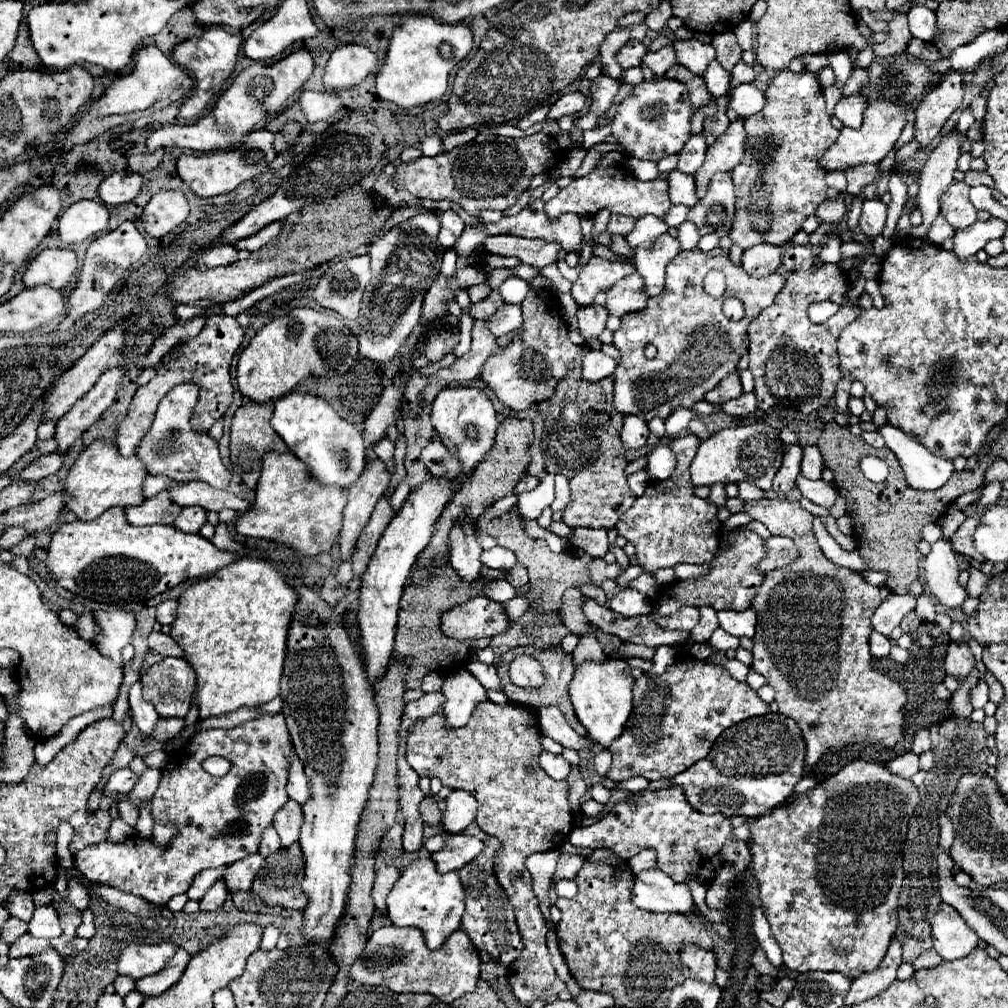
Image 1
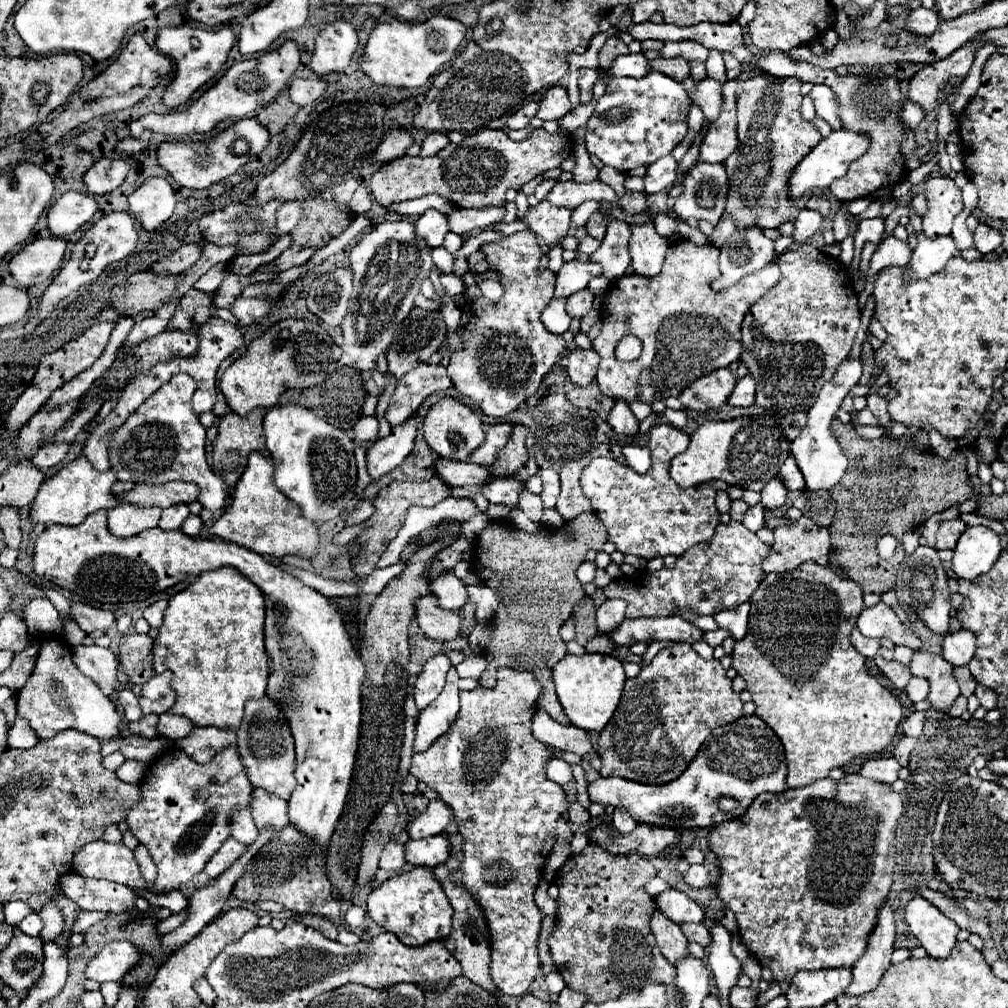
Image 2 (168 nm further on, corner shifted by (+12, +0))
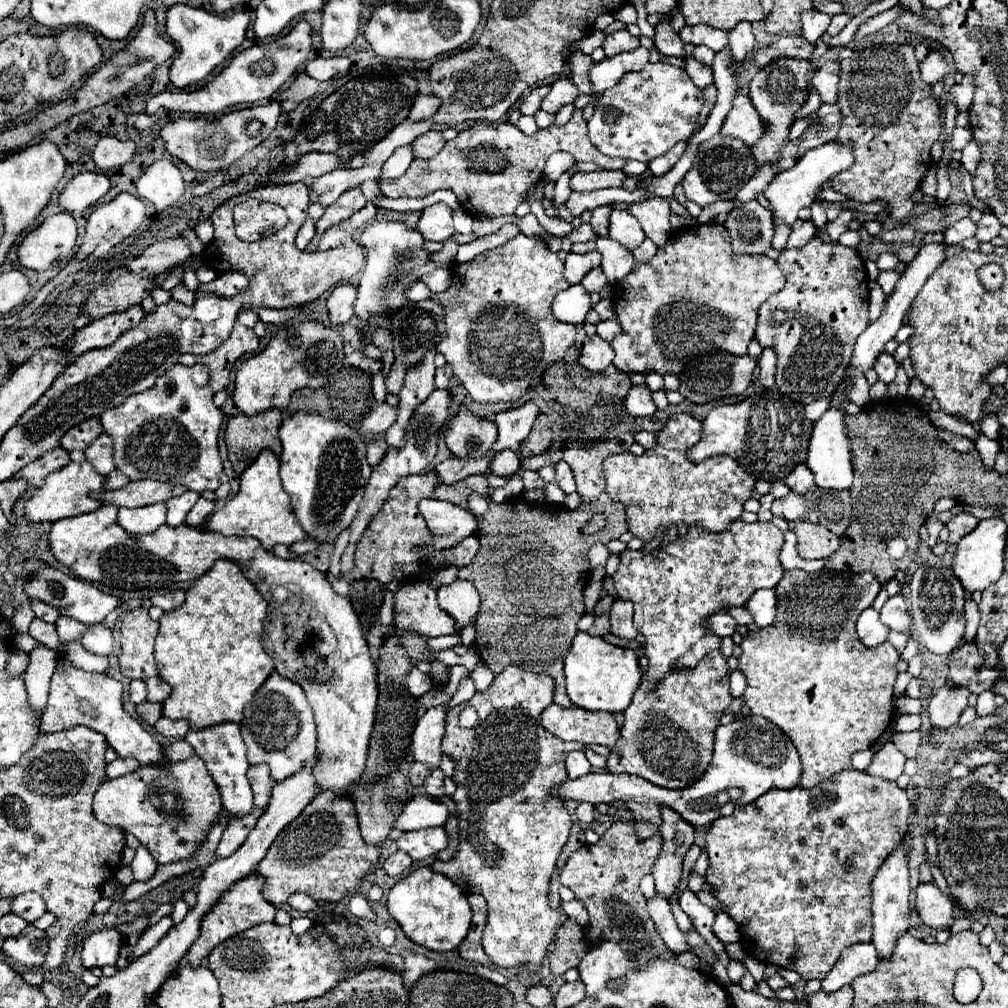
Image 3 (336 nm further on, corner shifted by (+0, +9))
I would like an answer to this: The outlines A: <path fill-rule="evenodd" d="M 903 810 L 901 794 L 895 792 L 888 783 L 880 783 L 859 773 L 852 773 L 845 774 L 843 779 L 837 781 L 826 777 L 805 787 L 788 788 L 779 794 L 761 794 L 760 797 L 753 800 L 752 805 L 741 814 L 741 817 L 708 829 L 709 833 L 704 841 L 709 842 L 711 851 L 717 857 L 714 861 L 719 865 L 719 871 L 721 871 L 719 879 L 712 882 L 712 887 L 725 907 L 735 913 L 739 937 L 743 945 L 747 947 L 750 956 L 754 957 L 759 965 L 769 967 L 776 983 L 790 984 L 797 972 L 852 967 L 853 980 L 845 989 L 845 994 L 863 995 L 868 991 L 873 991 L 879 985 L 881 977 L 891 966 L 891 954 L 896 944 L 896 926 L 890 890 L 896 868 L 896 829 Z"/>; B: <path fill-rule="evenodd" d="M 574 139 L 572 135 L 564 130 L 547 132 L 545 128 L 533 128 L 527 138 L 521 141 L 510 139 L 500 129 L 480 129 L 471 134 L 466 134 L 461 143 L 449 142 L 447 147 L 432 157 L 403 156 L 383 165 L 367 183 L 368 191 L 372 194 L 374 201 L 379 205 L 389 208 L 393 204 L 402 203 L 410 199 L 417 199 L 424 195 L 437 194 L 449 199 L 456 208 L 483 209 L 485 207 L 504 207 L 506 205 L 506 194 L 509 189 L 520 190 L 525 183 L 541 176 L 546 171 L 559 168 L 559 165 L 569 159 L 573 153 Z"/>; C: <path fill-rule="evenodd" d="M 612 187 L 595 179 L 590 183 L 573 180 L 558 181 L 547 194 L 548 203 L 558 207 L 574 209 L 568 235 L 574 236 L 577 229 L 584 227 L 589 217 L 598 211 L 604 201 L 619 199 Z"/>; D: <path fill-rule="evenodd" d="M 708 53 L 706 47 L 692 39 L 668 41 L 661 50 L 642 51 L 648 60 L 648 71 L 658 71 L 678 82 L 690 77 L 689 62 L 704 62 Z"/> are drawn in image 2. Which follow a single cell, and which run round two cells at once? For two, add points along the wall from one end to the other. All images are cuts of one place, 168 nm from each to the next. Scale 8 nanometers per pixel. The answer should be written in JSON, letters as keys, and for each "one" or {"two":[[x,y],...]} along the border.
{"A":{"two":[[889,899],[885,899],[879,905],[876,922],[868,934],[864,951],[852,967]]},"B":"one","C":{"two":[[603,201],[596,199],[584,200],[574,209]]},"D":{"two":[[648,60],[661,55],[665,57],[680,56],[688,62]]}}

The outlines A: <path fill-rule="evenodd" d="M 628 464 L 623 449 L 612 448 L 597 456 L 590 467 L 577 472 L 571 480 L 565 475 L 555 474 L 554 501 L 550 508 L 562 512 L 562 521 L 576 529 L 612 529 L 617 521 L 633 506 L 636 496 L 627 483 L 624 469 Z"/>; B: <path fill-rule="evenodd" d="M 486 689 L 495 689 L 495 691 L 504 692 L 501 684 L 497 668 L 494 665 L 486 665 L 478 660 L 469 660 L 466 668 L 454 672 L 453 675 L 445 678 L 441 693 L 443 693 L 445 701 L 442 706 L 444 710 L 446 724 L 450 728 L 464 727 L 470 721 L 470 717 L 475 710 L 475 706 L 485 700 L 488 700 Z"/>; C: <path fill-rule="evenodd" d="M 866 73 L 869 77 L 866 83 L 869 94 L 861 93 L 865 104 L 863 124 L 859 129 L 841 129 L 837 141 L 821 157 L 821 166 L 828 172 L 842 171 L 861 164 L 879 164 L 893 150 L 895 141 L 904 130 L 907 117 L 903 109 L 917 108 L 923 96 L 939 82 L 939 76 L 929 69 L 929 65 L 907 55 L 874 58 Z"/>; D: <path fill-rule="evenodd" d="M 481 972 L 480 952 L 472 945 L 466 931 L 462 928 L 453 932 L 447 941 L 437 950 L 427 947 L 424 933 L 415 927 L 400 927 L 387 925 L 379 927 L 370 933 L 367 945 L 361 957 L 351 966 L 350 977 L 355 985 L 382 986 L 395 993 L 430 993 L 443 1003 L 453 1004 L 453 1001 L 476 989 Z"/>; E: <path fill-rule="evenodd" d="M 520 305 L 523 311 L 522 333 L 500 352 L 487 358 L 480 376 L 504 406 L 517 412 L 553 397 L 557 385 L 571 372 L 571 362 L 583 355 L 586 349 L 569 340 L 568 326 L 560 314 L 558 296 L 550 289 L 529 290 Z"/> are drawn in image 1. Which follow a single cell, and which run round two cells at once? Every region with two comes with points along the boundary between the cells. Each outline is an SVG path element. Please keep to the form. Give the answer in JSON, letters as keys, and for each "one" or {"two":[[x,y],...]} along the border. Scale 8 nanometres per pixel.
{"A":{"two":[[570,480],[569,501],[562,511]]},"B":{"two":[[466,667],[475,678],[486,688]]},"C":"one","D":"one","E":"one"}

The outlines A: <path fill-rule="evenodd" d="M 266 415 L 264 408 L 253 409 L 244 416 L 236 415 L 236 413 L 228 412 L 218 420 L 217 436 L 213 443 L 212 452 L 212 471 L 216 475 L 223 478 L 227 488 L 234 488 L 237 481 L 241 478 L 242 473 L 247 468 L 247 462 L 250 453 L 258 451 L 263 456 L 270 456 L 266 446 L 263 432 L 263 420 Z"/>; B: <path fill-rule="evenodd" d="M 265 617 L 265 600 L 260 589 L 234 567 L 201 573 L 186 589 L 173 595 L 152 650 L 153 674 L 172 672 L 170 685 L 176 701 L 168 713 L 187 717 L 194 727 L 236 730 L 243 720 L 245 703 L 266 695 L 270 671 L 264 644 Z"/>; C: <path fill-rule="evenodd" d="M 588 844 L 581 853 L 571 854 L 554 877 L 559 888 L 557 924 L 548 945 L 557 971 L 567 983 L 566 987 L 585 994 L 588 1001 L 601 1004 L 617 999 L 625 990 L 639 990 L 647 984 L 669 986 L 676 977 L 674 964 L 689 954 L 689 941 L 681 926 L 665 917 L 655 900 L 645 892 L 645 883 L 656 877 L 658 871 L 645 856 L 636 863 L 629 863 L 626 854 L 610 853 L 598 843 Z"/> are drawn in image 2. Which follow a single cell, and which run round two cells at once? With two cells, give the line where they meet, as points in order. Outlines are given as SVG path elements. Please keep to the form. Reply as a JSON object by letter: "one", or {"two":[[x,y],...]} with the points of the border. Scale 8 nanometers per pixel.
{"A":"one","B":"one","C":{"two":[[655,903],[650,912],[650,929],[656,946],[662,955],[673,964]]}}

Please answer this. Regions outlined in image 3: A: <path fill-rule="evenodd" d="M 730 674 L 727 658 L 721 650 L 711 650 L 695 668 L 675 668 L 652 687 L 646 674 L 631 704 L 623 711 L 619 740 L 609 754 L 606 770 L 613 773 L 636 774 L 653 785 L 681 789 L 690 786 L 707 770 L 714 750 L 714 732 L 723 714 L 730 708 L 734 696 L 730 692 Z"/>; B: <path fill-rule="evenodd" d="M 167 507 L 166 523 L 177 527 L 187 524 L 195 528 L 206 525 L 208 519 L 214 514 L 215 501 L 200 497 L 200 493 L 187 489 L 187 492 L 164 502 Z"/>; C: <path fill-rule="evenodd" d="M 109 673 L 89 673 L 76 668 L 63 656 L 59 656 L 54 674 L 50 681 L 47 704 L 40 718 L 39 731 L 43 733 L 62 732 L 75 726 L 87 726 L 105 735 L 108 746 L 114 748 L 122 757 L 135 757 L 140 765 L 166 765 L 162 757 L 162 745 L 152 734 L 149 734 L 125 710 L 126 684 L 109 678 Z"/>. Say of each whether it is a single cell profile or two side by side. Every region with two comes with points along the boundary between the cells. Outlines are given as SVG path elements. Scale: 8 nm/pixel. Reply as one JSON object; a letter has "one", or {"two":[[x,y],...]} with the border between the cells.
{"A":"one","B":{"two":[[200,497],[186,514],[184,522]]},"C":"one"}

